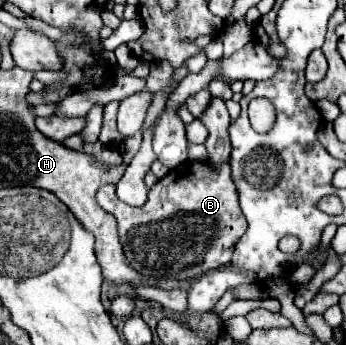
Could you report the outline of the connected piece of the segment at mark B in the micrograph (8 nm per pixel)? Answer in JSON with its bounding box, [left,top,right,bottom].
[96,162,246,280]

